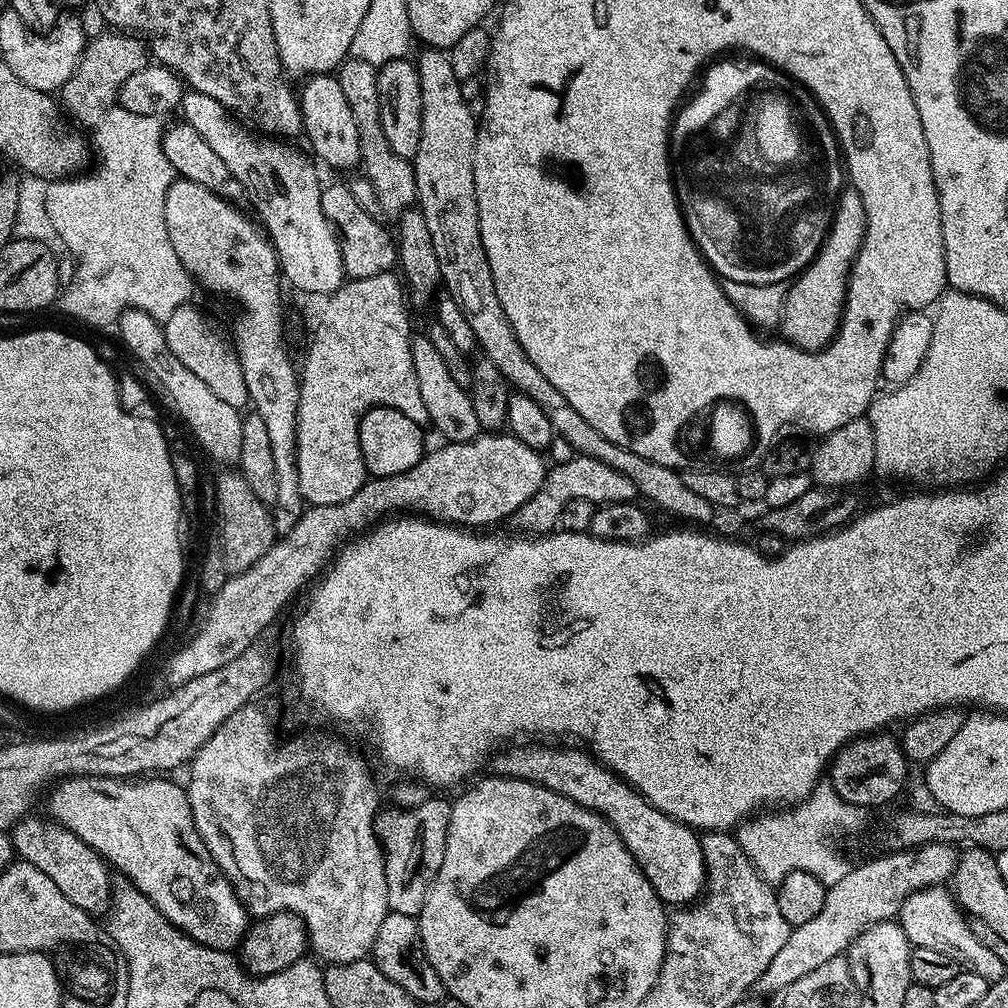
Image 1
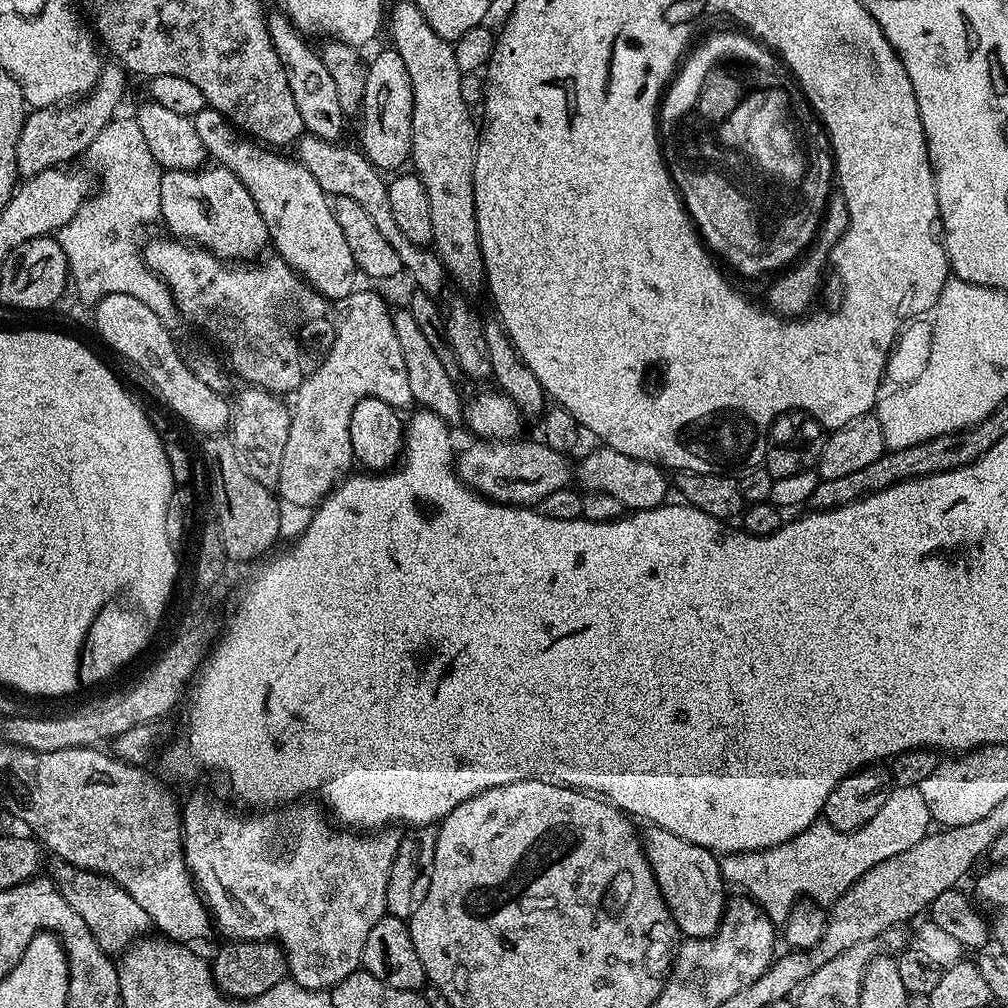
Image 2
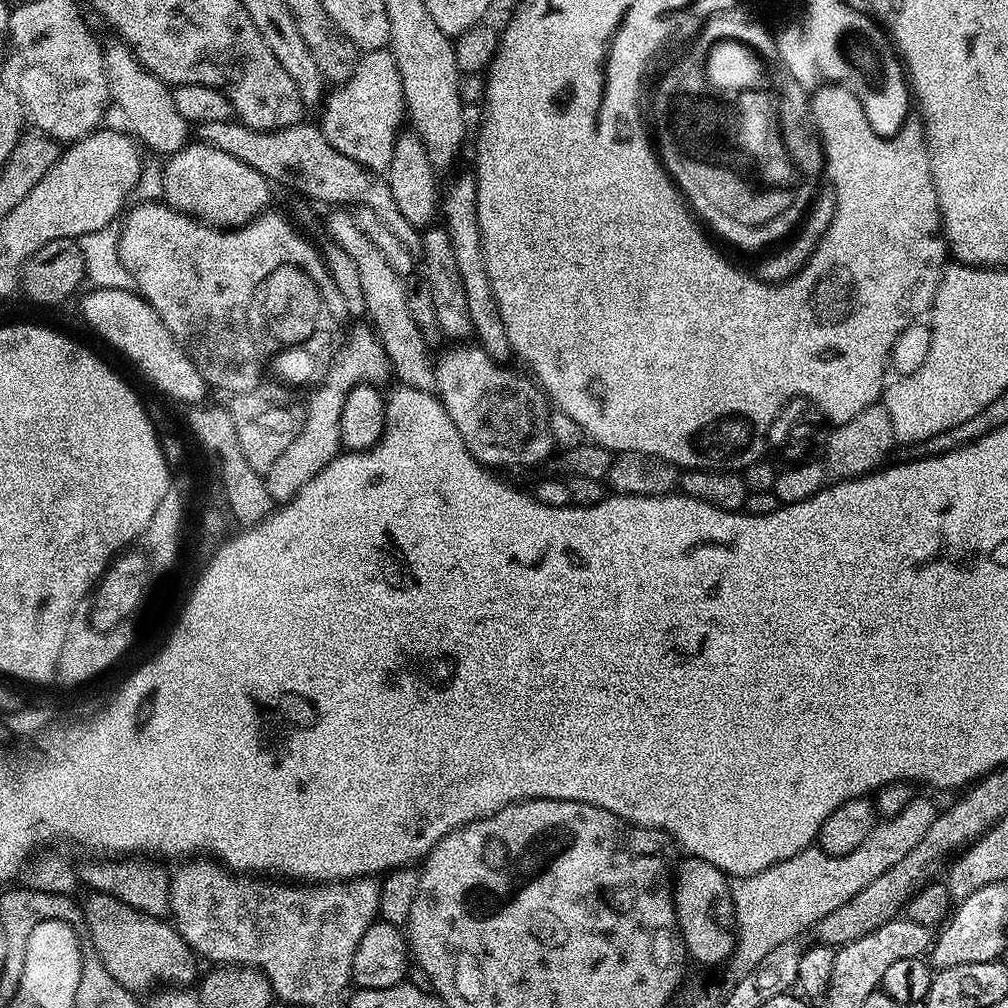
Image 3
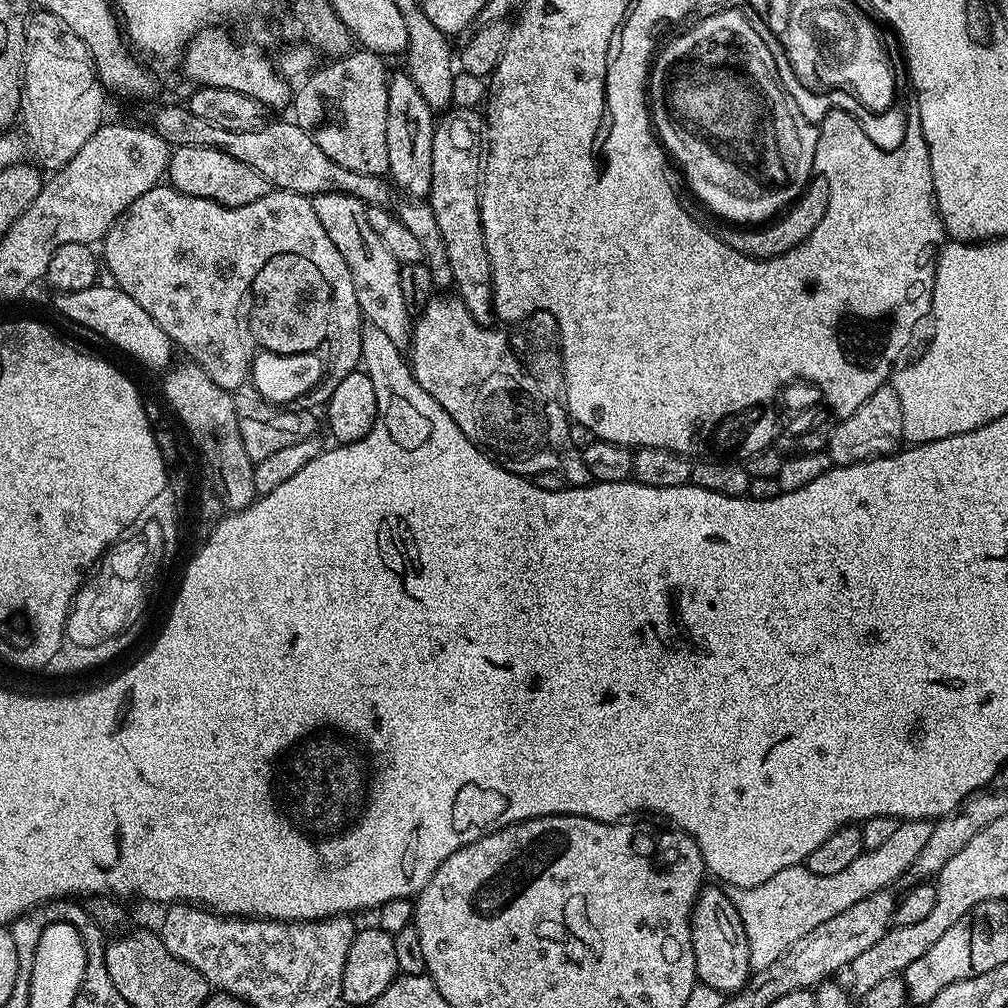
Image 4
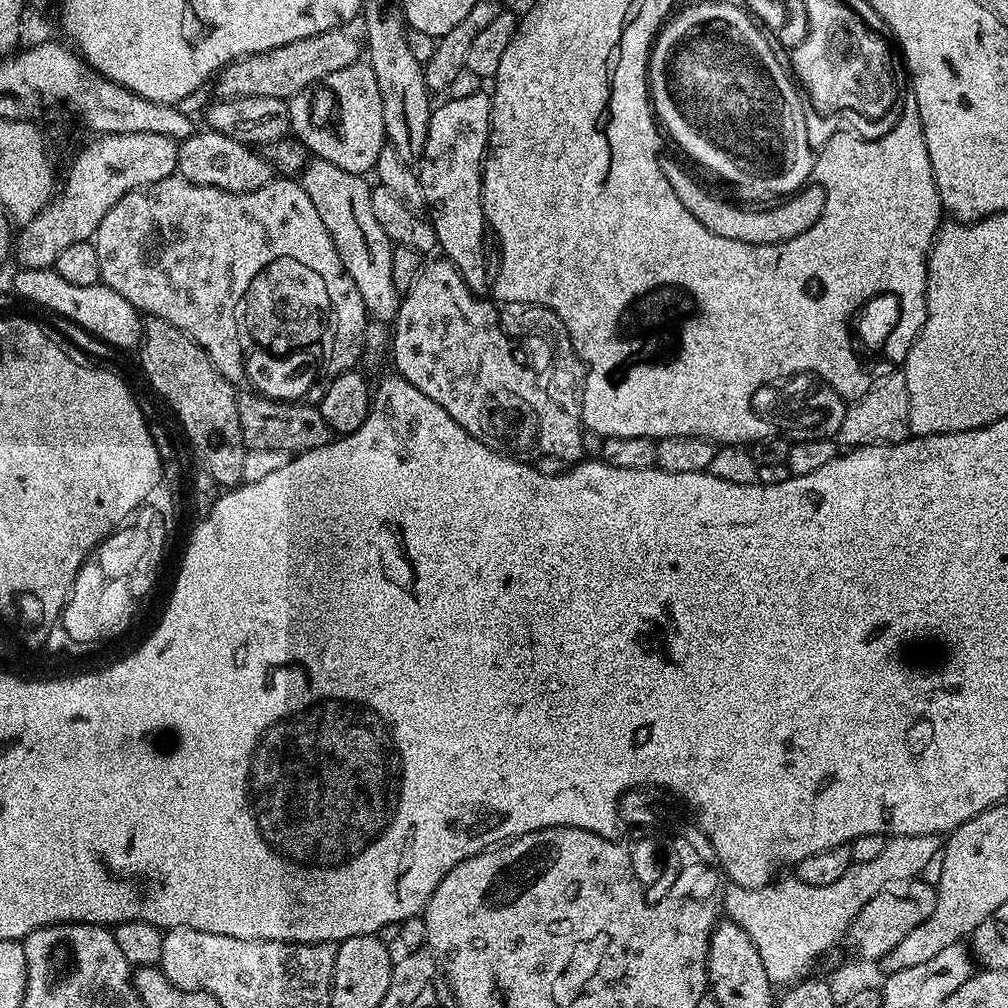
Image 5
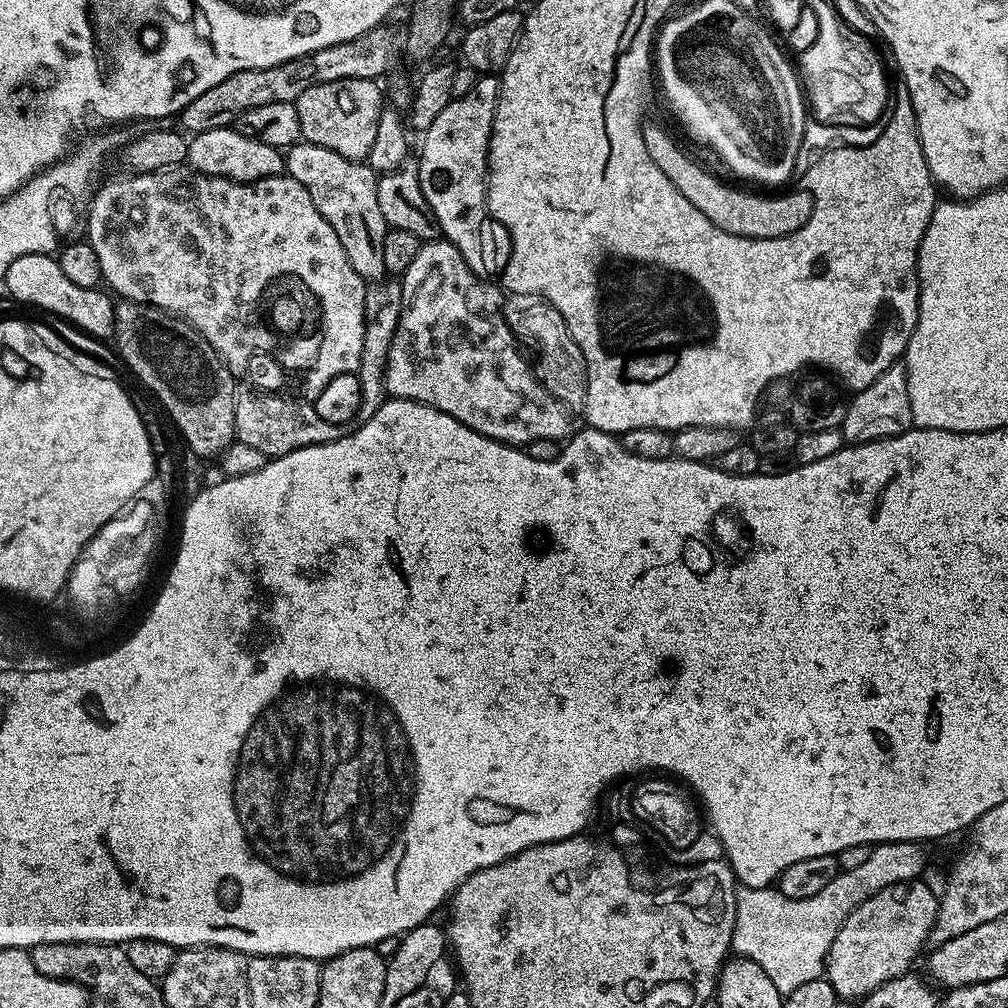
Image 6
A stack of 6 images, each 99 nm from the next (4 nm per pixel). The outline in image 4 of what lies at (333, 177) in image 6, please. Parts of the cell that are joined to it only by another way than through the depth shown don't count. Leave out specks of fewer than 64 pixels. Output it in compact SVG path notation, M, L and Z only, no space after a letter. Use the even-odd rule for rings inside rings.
M341 192L318 194L311 197L311 201L314 214L318 214L318 222L322 222L330 242L338 246L338 254L342 254L342 258L346 258L346 266L350 266L350 278L354 278L354 294L358 294L358 306L363 319L371 327L384 331L392 339L394 346L401 350L407 349L412 338L414 316L408 311L406 298L402 298L402 266L394 258L394 254L386 250L382 238L374 234L364 201Z

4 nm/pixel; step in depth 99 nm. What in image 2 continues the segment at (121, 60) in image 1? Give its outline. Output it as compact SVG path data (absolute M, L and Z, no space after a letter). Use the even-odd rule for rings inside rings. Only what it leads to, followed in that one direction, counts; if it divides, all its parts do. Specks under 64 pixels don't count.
M111 63L101 67L100 76L86 98L77 99L67 106L29 111L18 138L18 170L21 177L29 178L48 169L71 165L68 163L75 156L83 157L103 128L117 118L129 77L119 63Z

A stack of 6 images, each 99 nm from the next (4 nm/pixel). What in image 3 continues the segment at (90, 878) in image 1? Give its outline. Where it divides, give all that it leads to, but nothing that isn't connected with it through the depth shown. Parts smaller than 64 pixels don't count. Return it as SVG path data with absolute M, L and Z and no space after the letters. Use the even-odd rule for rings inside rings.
M89 891L87 895L88 897L82 900L84 921L88 927L86 940L94 946L98 958L102 958L102 966L106 966L106 971L110 973L110 978L114 978L114 982L118 982L127 992L133 994L141 994L140 992L147 988L155 989L156 983L160 983L160 986L192 986L197 983L197 953L192 951L192 947L178 935L167 919L146 914L106 892Z

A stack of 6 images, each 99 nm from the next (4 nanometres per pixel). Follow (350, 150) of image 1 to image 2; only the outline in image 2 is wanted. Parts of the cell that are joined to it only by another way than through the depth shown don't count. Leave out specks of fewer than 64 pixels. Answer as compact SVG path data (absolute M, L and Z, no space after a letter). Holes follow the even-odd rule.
M272 10L267 13L270 42L274 42L274 50L282 62L282 70L286 70L286 82L290 86L290 94L294 94L294 106L298 106L298 114L302 114L304 131L307 135L317 136L333 142L341 139L346 117L342 106L338 106L338 93L334 87L334 77L326 70L326 62L322 62L319 51L311 48L303 33L297 31L294 22L285 12Z

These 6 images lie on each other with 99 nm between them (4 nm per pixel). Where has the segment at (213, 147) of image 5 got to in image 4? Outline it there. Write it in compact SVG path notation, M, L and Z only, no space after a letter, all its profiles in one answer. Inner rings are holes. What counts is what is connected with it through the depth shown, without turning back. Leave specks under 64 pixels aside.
M182 146L171 153L166 173L171 187L198 198L210 198L219 204L233 208L246 202L254 202L262 198L270 190L266 177L258 174L246 162L238 162L238 158L230 158L230 154L222 154L222 150L203 148L202 146Z

